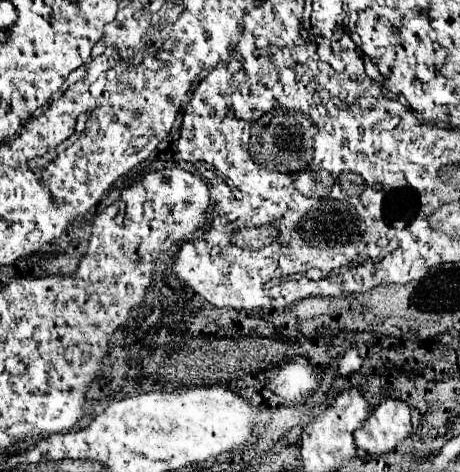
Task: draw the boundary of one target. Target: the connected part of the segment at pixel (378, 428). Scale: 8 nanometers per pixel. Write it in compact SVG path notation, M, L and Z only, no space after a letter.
M384 396L382 402L370 412L368 422L354 434L358 450L380 456L404 442L412 434L410 406L402 400Z

